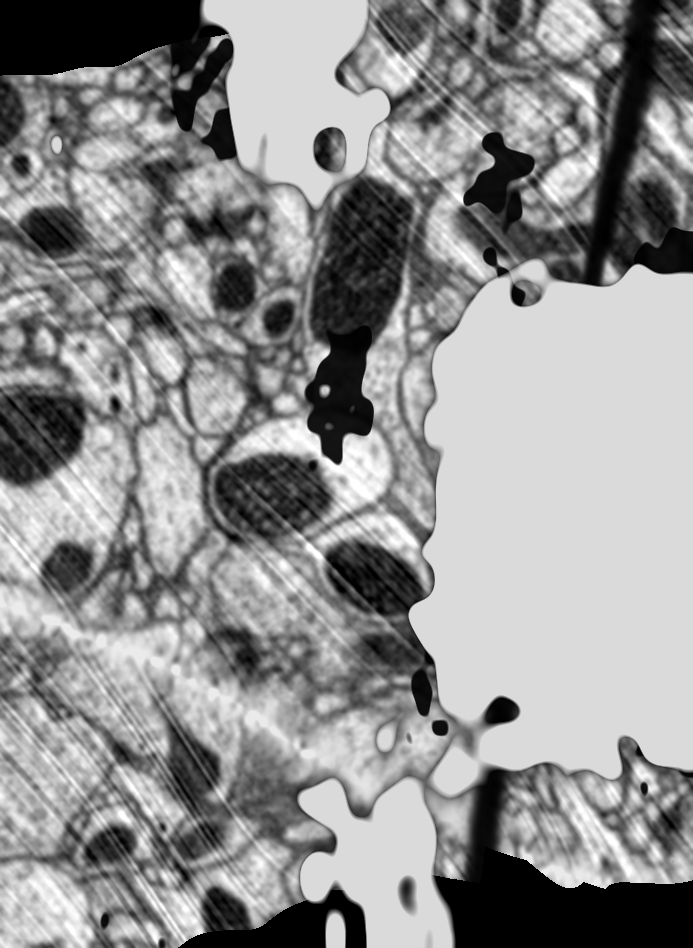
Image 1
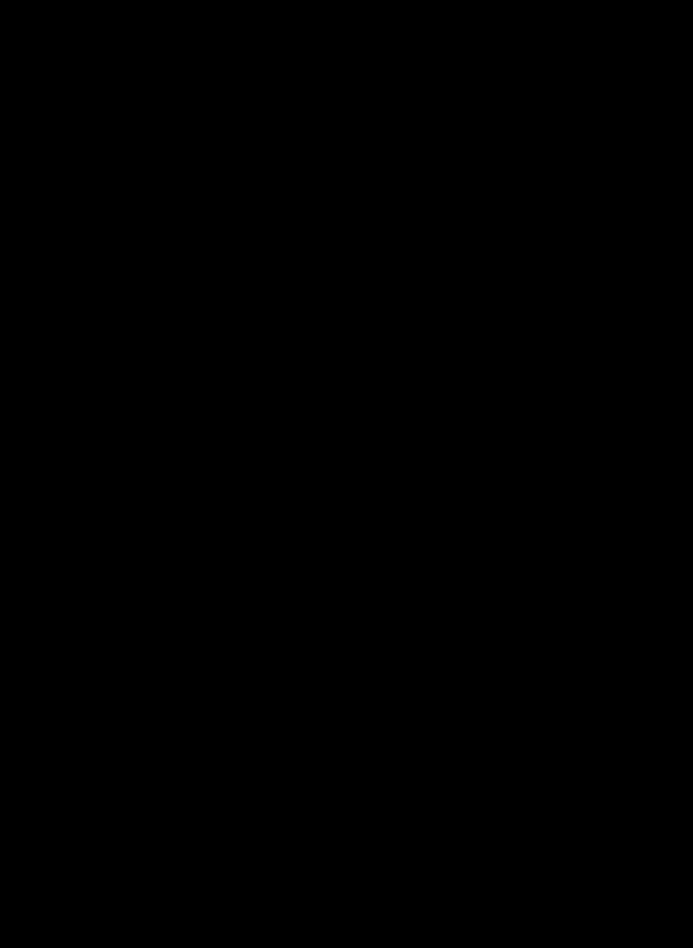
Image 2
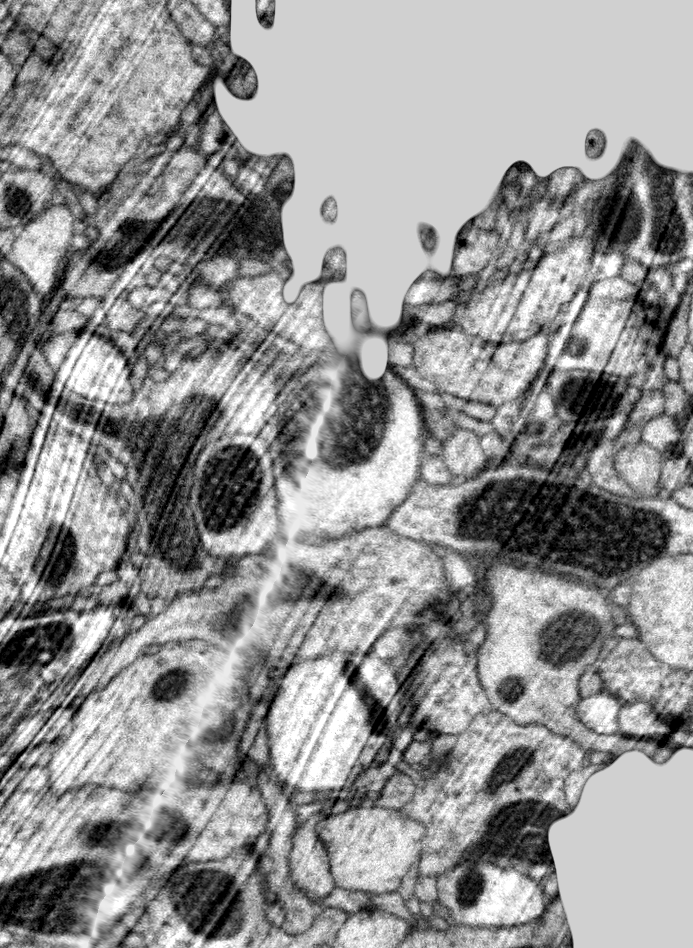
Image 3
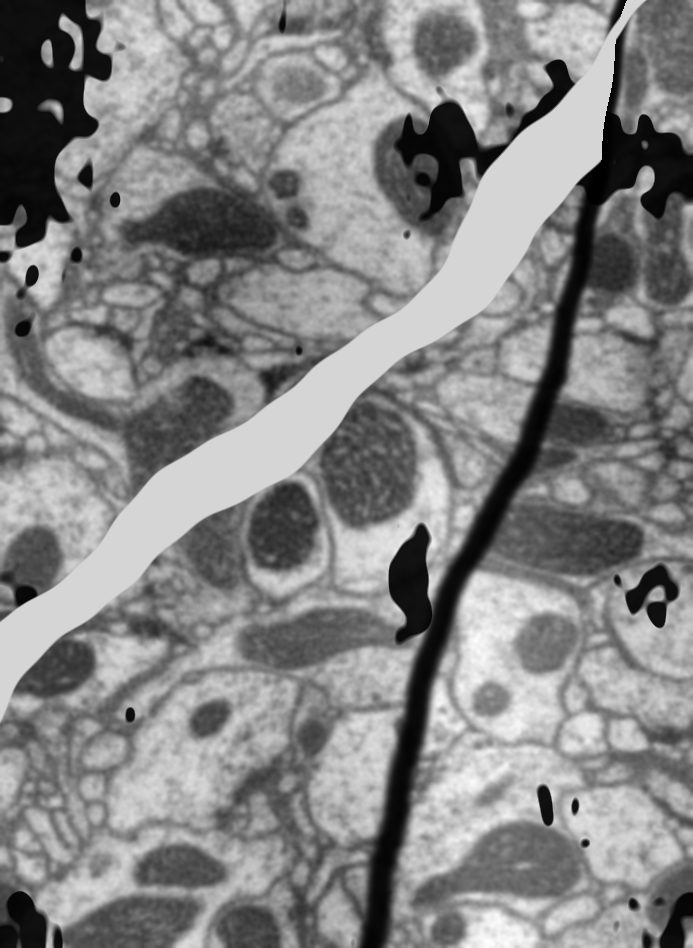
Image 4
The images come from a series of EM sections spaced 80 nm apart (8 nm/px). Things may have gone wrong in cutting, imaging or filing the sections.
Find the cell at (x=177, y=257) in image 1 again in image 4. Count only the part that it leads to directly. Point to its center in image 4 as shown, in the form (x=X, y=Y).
(x=608, y=371)

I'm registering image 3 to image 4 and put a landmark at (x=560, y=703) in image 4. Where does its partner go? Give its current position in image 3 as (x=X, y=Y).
(x=571, y=693)

